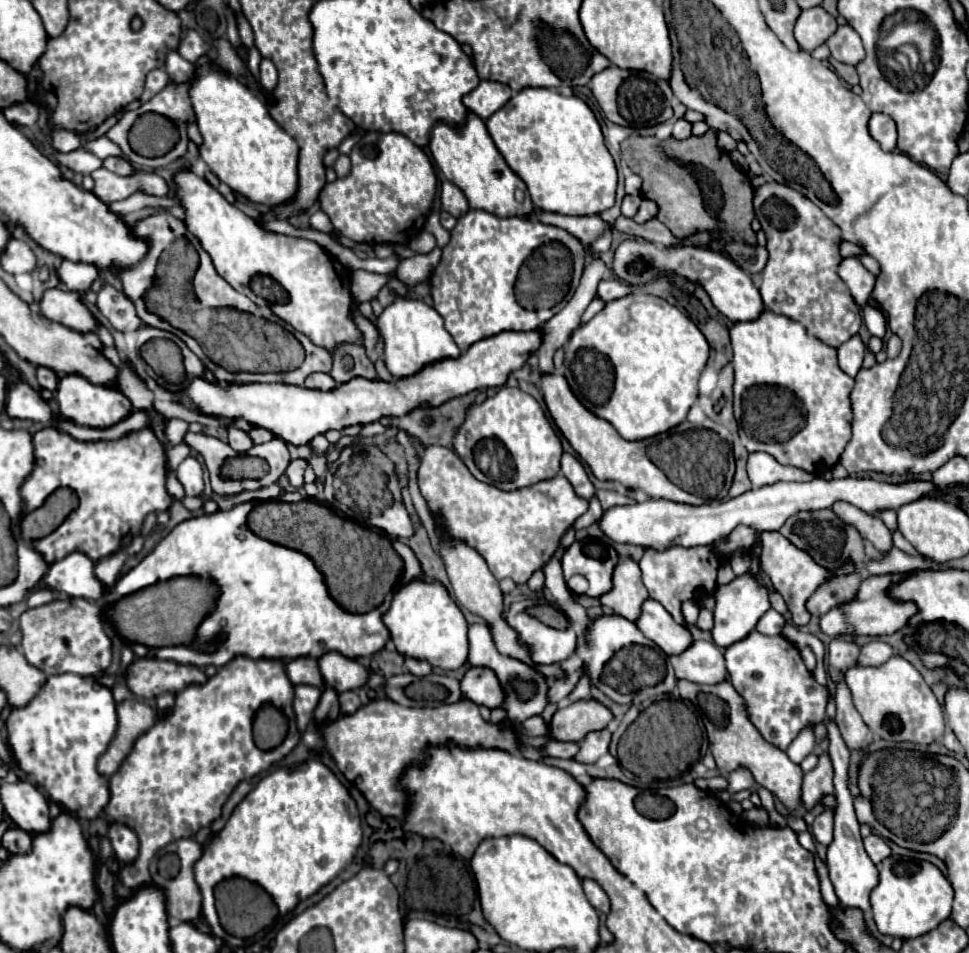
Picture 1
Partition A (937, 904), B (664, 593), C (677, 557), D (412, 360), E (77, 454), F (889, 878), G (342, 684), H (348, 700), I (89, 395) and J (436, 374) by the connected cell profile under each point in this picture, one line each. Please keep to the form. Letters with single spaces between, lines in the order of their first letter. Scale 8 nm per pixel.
A F
B C
D
E
G
H
I
J

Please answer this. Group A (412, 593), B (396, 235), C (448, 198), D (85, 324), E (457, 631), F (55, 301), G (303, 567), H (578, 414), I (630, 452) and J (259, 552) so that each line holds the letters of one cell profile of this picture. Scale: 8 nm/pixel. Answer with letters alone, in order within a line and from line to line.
A E
B
C
D F
G J
H I

